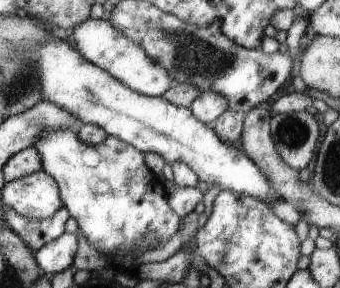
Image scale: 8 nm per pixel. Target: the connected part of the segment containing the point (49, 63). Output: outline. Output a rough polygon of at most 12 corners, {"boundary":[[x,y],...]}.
{"boundary":[[50,35],[42,99],[209,187],[282,199],[189,108],[133,91]]}

